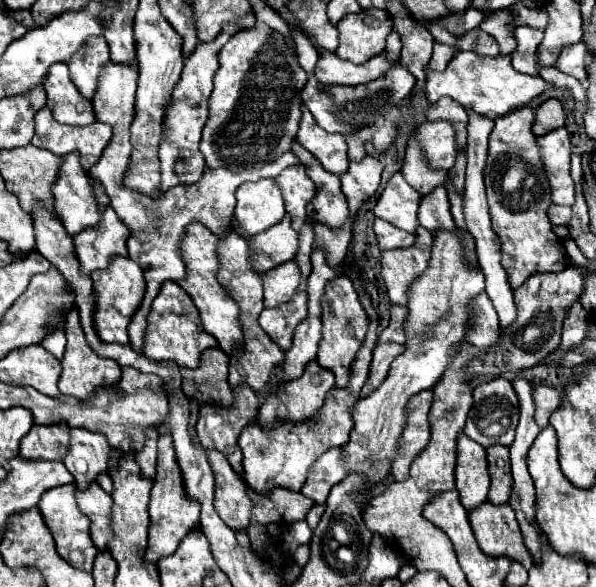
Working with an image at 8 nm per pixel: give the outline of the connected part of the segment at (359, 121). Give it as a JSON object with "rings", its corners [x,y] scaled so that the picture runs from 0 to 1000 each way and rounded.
{"rings":[[[487,49],[493,56],[493,70],[497,70],[497,94],[503,111],[510,114],[510,121],[517,124],[517,141],[507,152],[507,172],[510,179],[520,186],[520,193],[527,196],[530,210],[547,220],[550,227],[570,227],[570,230],[591,230],[601,220],[631,210],[634,203],[641,203],[658,182],[671,179],[691,155],[698,135],[688,128],[688,121],[681,121],[674,111],[658,114],[648,128],[634,131],[624,141],[614,145],[597,145],[597,148],[577,148],[577,145],[540,145],[530,138],[527,128],[527,114],[530,114],[530,101],[534,90],[527,83],[527,77],[510,66],[500,53]]]}

